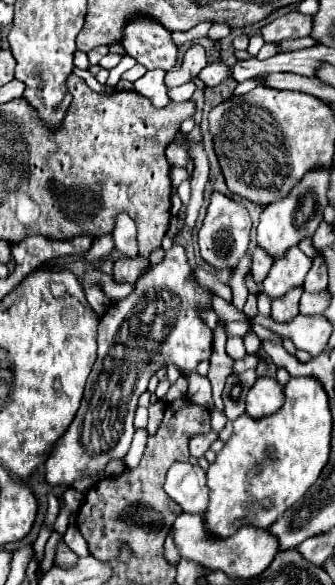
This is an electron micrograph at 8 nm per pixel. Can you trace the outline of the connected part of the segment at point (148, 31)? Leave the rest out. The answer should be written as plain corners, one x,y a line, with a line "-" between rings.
139,17
125,25
125,37
121,43
127,55
147,69
169,71
177,63
177,47
171,41
171,33
153,19

